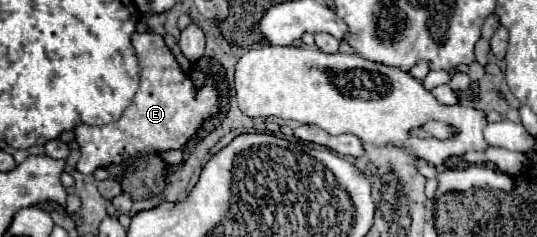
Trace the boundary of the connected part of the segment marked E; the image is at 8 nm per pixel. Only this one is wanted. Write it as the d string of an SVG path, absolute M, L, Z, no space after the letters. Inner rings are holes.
M134 33L130 37L138 65L140 65L140 85L134 95L132 105L122 113L118 121L108 125L74 127L76 141L80 145L82 157L78 161L80 173L92 173L98 167L108 167L110 163L126 163L140 153L160 153L166 149L182 149L186 141L198 131L204 119L218 113L218 91L210 79L206 79L200 91L194 89L188 75L178 67L178 61L164 45L164 39L156 33Z

